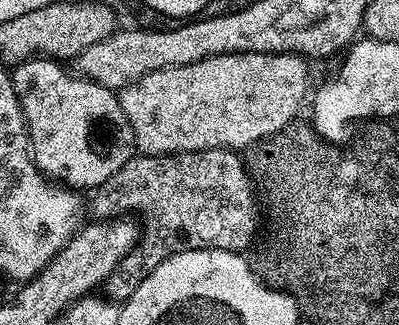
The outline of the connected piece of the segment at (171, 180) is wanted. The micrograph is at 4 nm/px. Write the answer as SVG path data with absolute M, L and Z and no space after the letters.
M229 147L177 151L175 155L135 154L100 184L93 195L95 220L116 219L127 213L146 218L146 224L143 222L140 227L138 243L106 279L104 295L111 301L130 299L140 289L140 281L176 253L207 249L245 252L245 247L255 242L260 227L256 192L246 173L243 156Z

